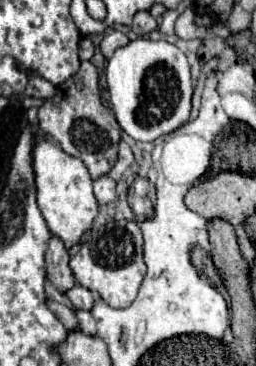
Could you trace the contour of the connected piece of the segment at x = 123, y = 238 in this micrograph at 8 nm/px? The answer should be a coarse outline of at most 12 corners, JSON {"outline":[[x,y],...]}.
{"outline":[[125,221],[87,231],[69,267],[111,307],[145,277]]}

